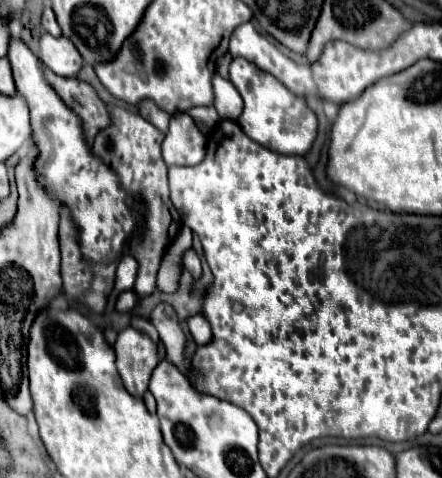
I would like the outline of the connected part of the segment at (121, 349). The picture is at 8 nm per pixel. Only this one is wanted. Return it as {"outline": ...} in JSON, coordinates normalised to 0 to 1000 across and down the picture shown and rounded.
{"outline":[[[287,684],[260,713],[265,772],[296,826],[324,826],[337,810],[342,776],[360,759],[355,718],[324,692]]]}

